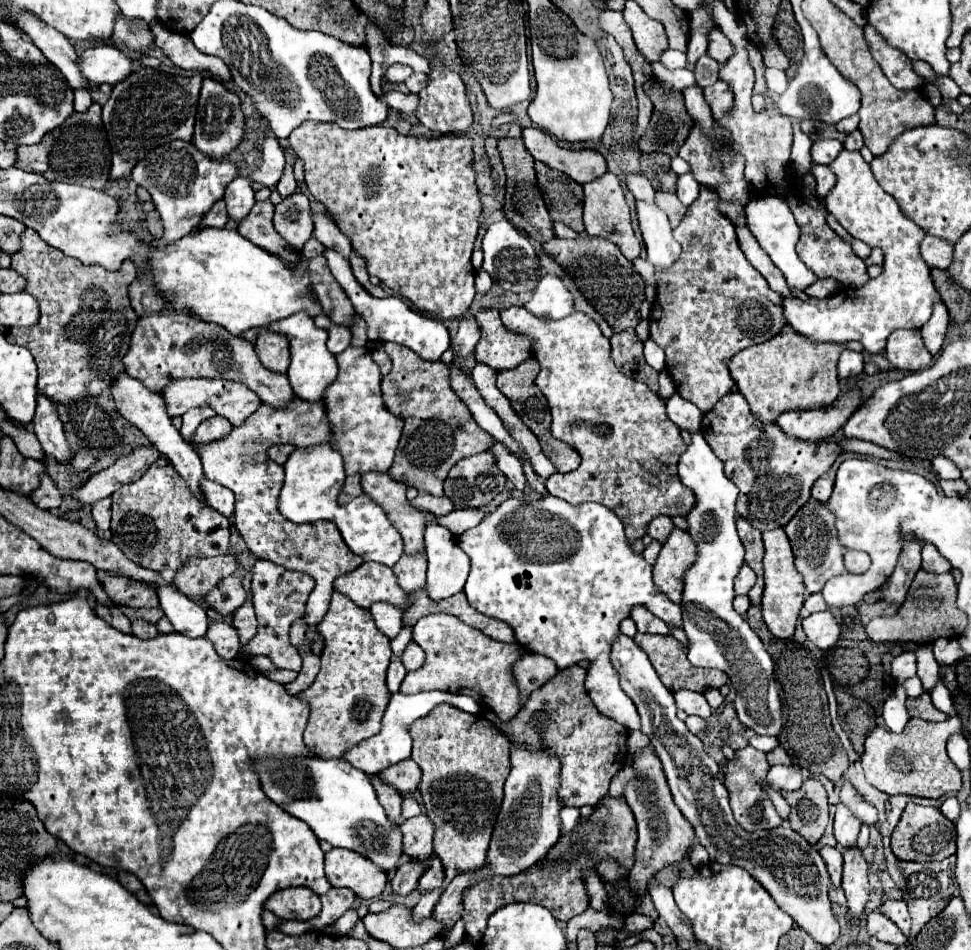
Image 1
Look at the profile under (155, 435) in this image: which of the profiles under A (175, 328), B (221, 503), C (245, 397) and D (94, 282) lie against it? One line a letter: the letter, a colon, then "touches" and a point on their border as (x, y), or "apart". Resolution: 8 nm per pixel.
A: touches (142, 383)
B: touches (200, 488)
C: touches (166, 405)
D: touches (115, 380)

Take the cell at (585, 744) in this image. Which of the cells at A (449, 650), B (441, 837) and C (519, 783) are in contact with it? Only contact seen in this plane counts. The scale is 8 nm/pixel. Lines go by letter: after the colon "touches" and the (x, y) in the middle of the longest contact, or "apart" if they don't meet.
A: touches (499, 717)
B: touches (496, 727)
C: touches (547, 754)

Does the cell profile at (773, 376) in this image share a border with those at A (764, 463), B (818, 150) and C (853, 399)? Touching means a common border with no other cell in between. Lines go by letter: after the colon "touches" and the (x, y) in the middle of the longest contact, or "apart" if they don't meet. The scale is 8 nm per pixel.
A: touches (750, 410)
B: apart
C: touches (805, 410)

